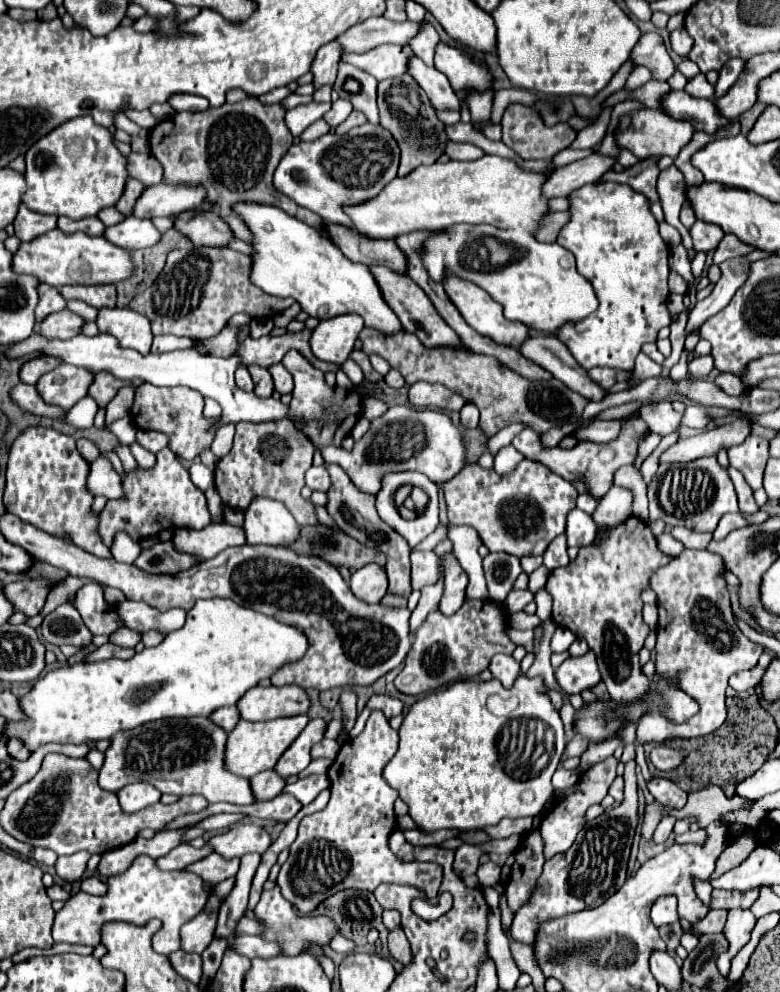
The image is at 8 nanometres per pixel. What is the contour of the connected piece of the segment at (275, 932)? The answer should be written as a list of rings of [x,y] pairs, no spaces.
[[[274,885],[270,891],[262,891],[262,897],[254,909],[254,917],[258,923],[264,925],[264,941],[276,941],[280,945],[280,955],[300,955],[304,951],[310,951],[312,945],[326,947],[330,945],[332,937],[340,935],[340,929],[330,917],[322,915],[296,915],[292,909],[292,903],[282,897],[280,887]]]

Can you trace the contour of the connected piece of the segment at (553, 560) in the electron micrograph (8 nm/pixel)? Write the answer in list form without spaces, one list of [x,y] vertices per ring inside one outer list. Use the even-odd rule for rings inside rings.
[[[558,535],[550,545],[548,549],[544,551],[544,565],[552,571],[556,567],[566,567],[568,565],[568,553],[566,553],[566,535]]]

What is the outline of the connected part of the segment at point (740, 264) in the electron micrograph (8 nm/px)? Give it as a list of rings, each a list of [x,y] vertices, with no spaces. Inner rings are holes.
[[[736,257],[736,259],[728,259],[728,261],[720,263],[722,277],[716,283],[714,291],[706,299],[698,301],[694,305],[694,309],[688,313],[686,335],[700,329],[702,323],[708,321],[708,317],[716,315],[720,309],[724,309],[724,305],[728,305],[728,301],[732,299],[736,289],[746,281],[748,265],[750,265],[750,261],[746,257]]]

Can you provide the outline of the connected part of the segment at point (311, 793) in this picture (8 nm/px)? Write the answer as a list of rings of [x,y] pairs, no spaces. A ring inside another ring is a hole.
[[[308,775],[306,779],[298,779],[294,785],[286,785],[282,793],[292,793],[298,797],[302,805],[308,805],[322,789],[328,789],[330,781],[326,775]]]

